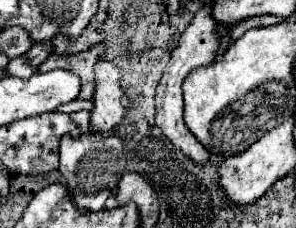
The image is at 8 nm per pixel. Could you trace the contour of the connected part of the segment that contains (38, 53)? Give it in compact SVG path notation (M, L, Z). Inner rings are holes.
M35 42L33 48L25 54L31 60L31 66L37 68L39 64L43 64L49 56L53 54L53 46L49 42Z

